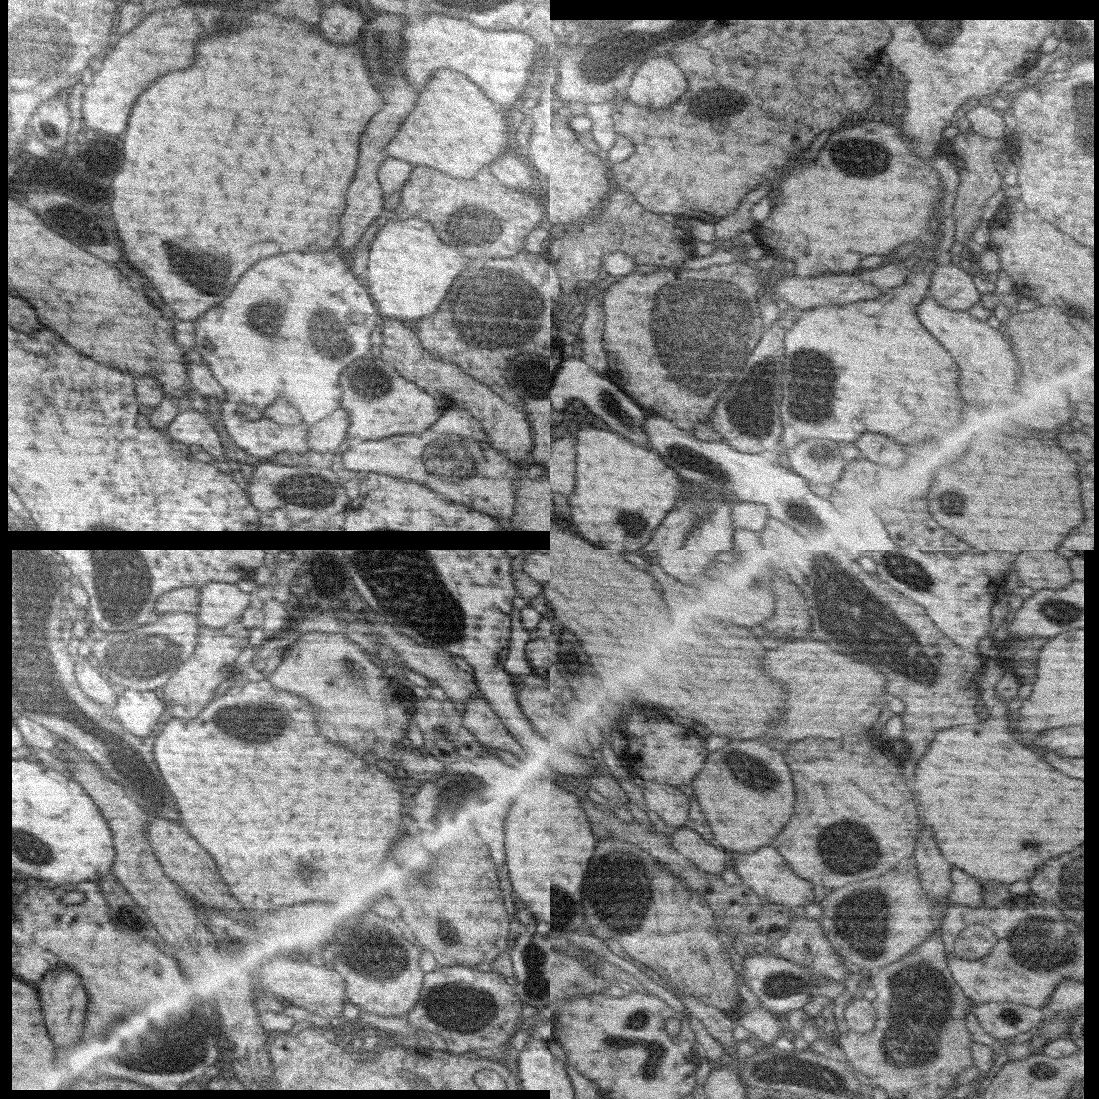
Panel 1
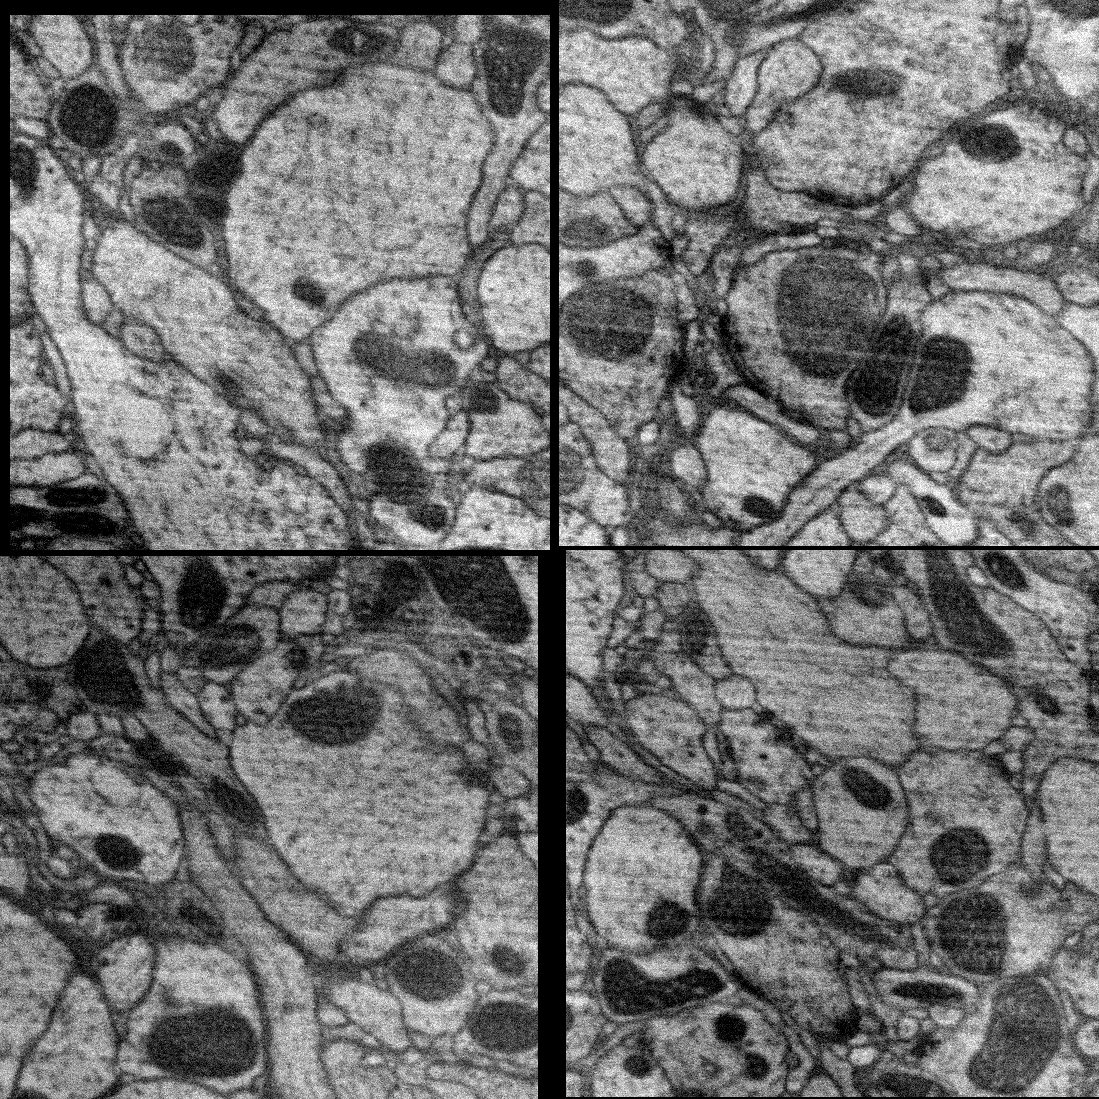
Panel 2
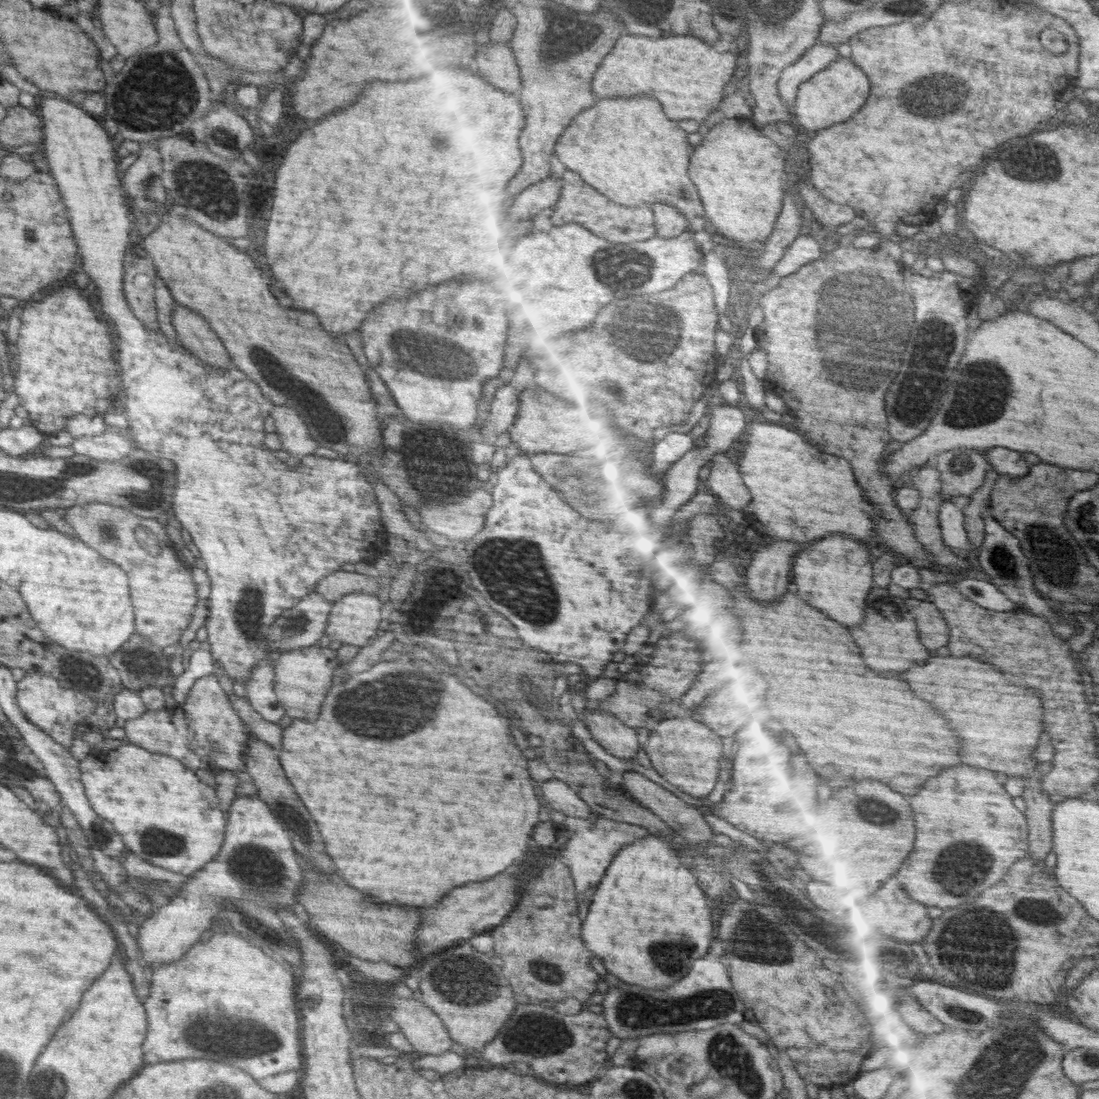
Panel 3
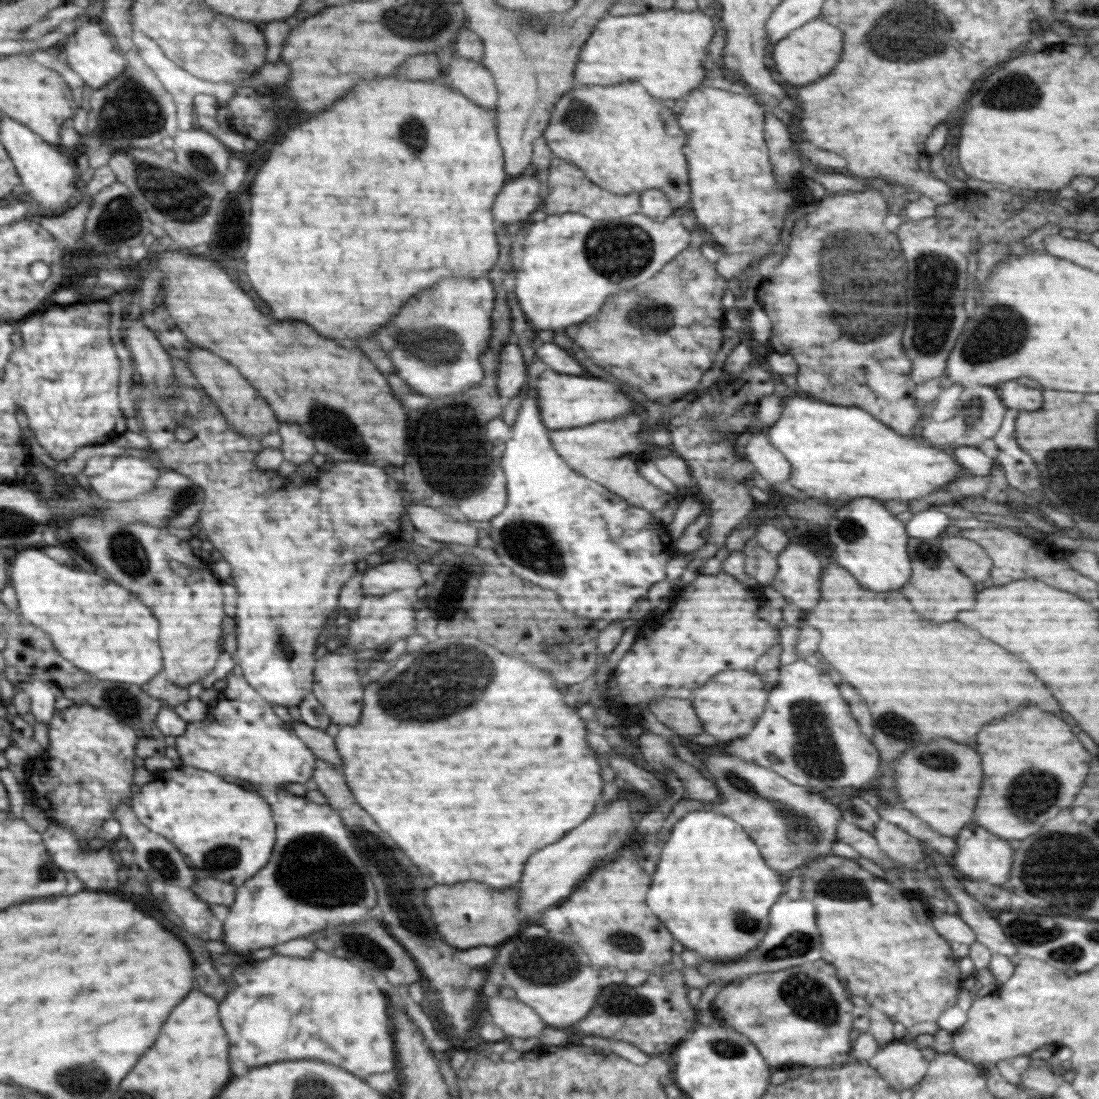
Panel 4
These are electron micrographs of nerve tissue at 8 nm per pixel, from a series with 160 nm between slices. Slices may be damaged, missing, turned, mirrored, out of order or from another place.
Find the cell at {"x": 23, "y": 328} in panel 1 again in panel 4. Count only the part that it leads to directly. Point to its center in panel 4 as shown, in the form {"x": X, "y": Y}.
{"x": 249, "y": 413}

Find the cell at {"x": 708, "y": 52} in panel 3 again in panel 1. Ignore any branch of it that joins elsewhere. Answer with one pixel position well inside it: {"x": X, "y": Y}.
{"x": 498, "y": 62}

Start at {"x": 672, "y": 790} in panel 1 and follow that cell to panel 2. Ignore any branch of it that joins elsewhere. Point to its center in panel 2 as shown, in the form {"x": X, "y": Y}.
{"x": 791, "y": 829}

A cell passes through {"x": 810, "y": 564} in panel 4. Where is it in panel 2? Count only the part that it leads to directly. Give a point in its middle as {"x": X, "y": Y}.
{"x": 985, "y": 357}

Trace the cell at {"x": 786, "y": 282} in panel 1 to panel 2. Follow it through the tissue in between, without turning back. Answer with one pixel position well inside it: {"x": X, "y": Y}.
{"x": 1042, "y": 291}

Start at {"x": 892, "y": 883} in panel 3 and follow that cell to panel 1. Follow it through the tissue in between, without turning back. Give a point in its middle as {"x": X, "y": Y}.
{"x": 765, "y": 871}

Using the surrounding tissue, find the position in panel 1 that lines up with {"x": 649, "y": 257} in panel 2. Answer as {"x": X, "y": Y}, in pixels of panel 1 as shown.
{"x": 540, "y": 249}

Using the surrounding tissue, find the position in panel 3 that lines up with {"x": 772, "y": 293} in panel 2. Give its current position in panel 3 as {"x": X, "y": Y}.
{"x": 803, "y": 301}

